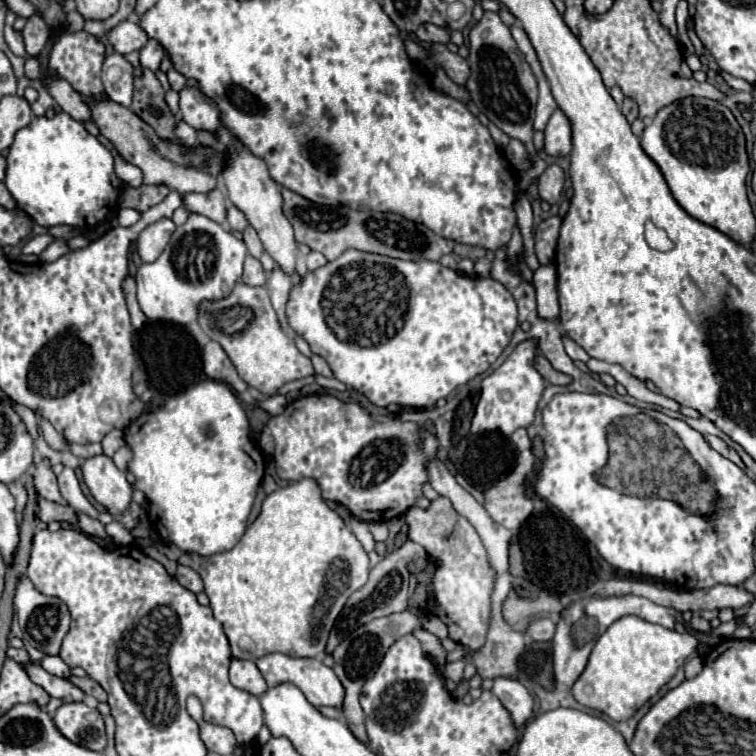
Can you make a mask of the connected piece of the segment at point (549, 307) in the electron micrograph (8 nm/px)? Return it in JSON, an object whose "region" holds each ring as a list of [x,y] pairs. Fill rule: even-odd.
{"region":[[[540,266],[534,272],[534,286],[536,286],[536,300],[538,300],[538,318],[556,320],[560,306],[558,306],[558,292],[556,292],[556,266]]]}

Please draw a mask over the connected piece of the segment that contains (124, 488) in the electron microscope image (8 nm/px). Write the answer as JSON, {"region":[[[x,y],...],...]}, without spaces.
{"region":[[[108,456],[88,458],[82,466],[84,482],[90,494],[102,504],[112,516],[120,516],[130,508],[132,486],[128,484],[122,470],[118,470]]]}

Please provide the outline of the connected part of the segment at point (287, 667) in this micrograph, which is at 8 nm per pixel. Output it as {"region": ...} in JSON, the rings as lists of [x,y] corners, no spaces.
{"region":[[[266,654],[256,660],[256,666],[262,672],[268,686],[276,686],[280,682],[290,682],[290,684],[298,686],[304,692],[304,696],[308,698],[308,702],[314,706],[338,706],[338,708],[342,706],[344,686],[336,678],[334,670],[324,666],[324,662],[318,658],[290,658],[286,654]]]}

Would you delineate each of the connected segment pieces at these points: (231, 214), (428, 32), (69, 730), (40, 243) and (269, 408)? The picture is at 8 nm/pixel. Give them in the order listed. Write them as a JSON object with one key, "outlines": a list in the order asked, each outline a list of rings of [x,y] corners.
{"outlines":[[[[228,204],[228,224],[232,230],[240,230],[240,232],[248,226],[246,216],[234,204]]],[[[422,24],[416,32],[420,42],[438,42],[438,44],[446,44],[450,40],[448,30],[446,28],[438,28],[434,24]]],[[[64,702],[54,714],[54,722],[58,730],[74,744],[96,752],[106,748],[104,718],[96,708],[88,708],[84,702]]],[[[50,234],[34,236],[34,238],[26,240],[26,244],[24,244],[22,252],[24,252],[24,254],[42,254],[42,252],[48,248],[48,244],[52,244],[54,240],[56,240],[56,238],[54,238],[54,236],[50,236]]],[[[274,396],[274,398],[268,398],[268,400],[264,400],[264,402],[258,402],[258,406],[264,408],[266,412],[270,412],[272,416],[276,416],[276,414],[280,414],[280,412],[284,410],[286,398],[284,398],[284,396]]]]}

